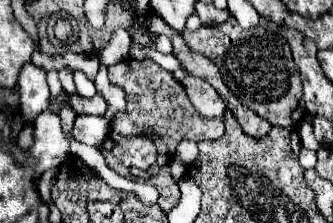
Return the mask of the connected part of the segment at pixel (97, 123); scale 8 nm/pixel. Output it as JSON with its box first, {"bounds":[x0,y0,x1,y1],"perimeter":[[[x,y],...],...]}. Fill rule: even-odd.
{"bounds":[71,115,109,147],"perimeter":[[[77,115],[75,117],[71,139],[91,145],[91,147],[101,147],[107,135],[109,135],[109,121],[105,117],[97,117],[97,115]]]}

